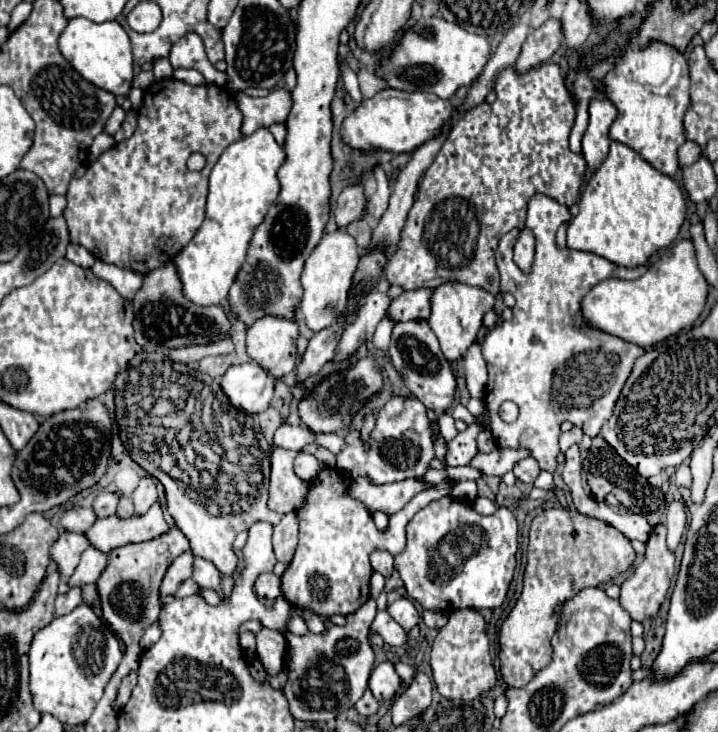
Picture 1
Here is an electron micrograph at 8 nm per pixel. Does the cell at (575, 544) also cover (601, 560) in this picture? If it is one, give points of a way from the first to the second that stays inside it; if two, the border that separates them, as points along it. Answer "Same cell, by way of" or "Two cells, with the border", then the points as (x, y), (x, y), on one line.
Same cell, by way of (590, 545)

